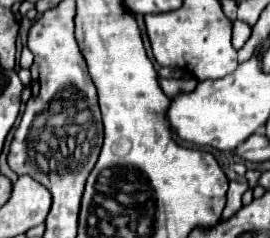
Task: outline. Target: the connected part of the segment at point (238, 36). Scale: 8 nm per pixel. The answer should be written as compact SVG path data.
M243 21L233 23L233 47L237 50L245 45L245 41L251 37L251 27Z

